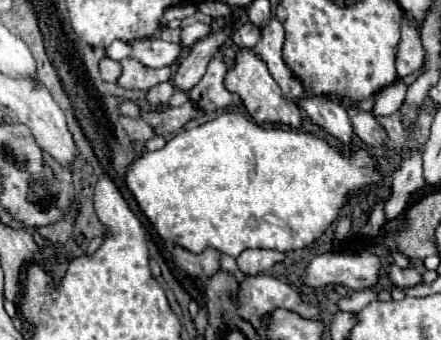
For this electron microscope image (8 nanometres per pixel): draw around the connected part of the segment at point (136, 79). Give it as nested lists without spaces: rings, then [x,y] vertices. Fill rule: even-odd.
[[[128,57],[122,61],[122,75],[118,79],[118,85],[126,89],[152,89],[154,85],[168,81],[168,79],[170,79],[170,67],[152,69]]]

